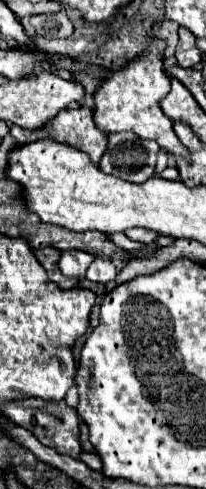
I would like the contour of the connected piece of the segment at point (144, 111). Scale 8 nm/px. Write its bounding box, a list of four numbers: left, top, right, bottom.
[94,40,188,158]

